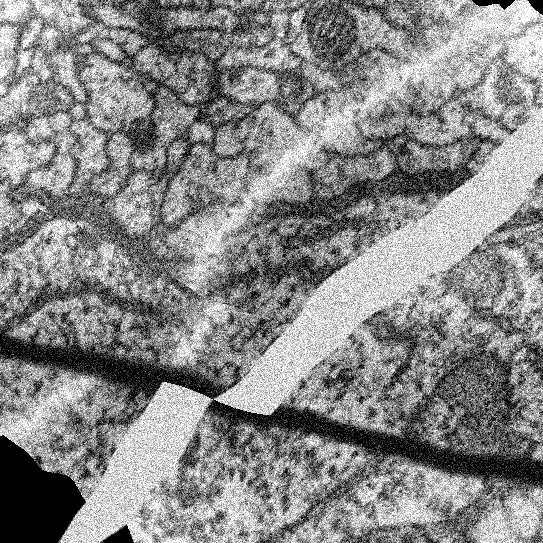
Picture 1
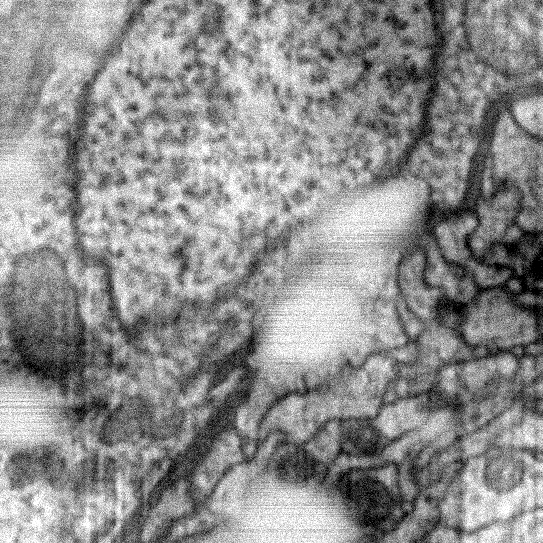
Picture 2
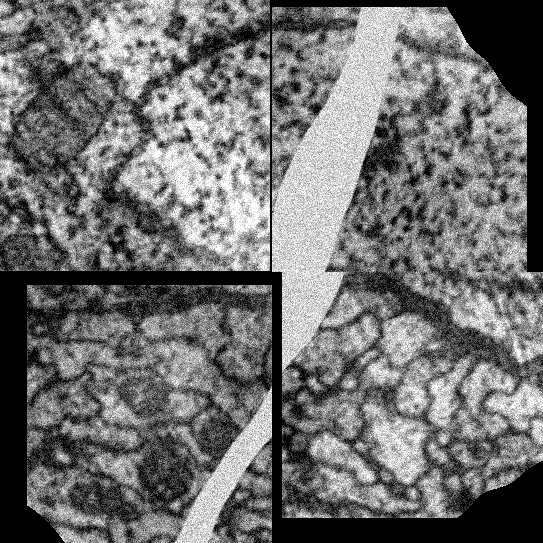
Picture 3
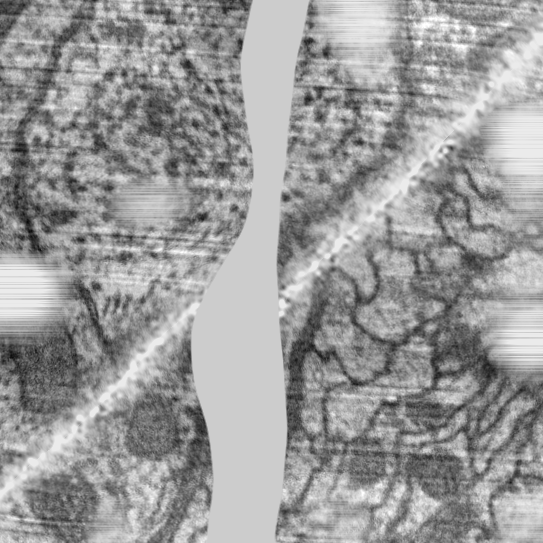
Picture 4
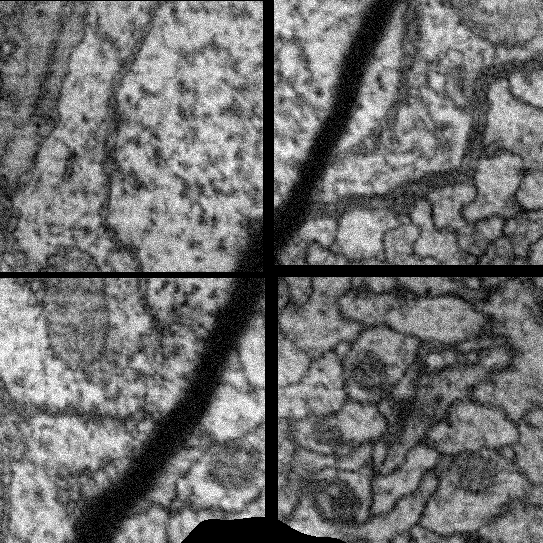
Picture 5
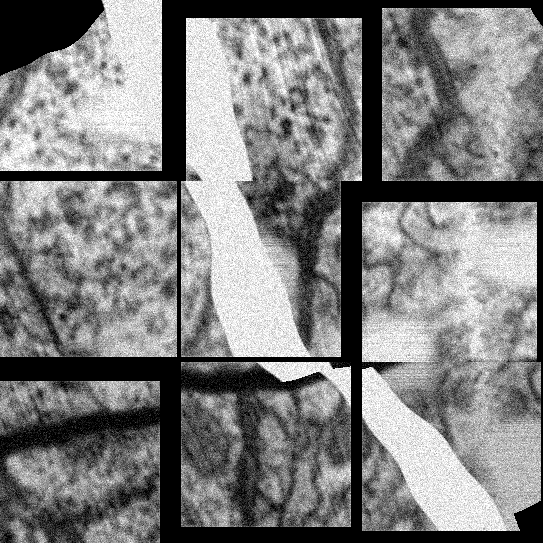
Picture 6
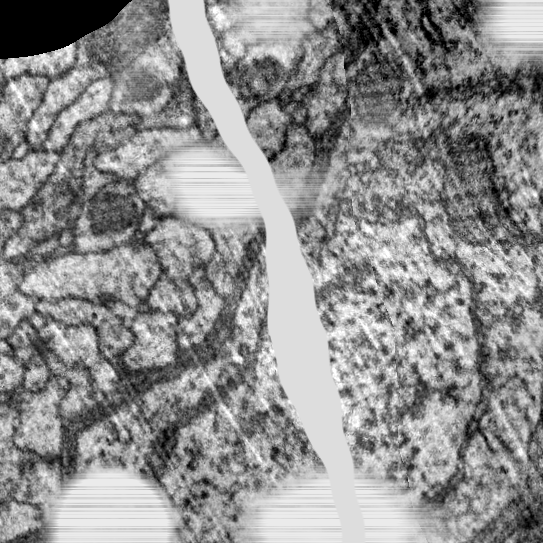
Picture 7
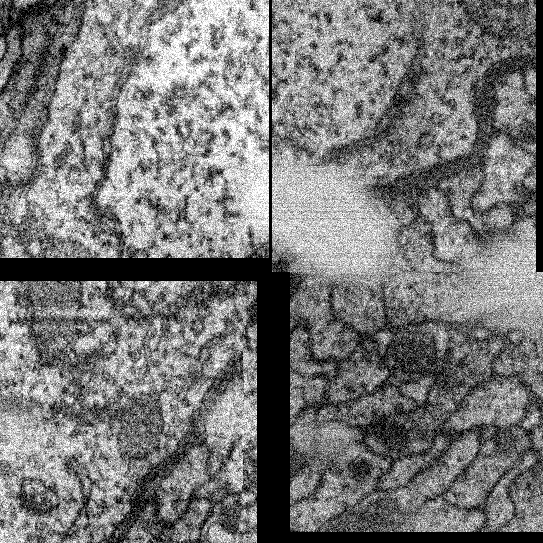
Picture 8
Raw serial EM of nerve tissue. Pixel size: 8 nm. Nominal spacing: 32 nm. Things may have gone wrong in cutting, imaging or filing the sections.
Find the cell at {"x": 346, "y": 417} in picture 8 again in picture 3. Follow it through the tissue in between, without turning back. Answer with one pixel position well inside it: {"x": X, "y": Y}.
{"x": 211, "y": 427}

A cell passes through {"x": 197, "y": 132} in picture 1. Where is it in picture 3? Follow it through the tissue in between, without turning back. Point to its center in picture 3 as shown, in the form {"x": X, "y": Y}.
{"x": 317, "y": 389}

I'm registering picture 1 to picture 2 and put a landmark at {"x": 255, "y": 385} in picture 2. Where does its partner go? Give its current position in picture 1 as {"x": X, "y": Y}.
{"x": 350, "y": 186}

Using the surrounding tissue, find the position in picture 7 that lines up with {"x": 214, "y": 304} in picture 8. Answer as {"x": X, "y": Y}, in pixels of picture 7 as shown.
{"x": 339, "y": 275}

